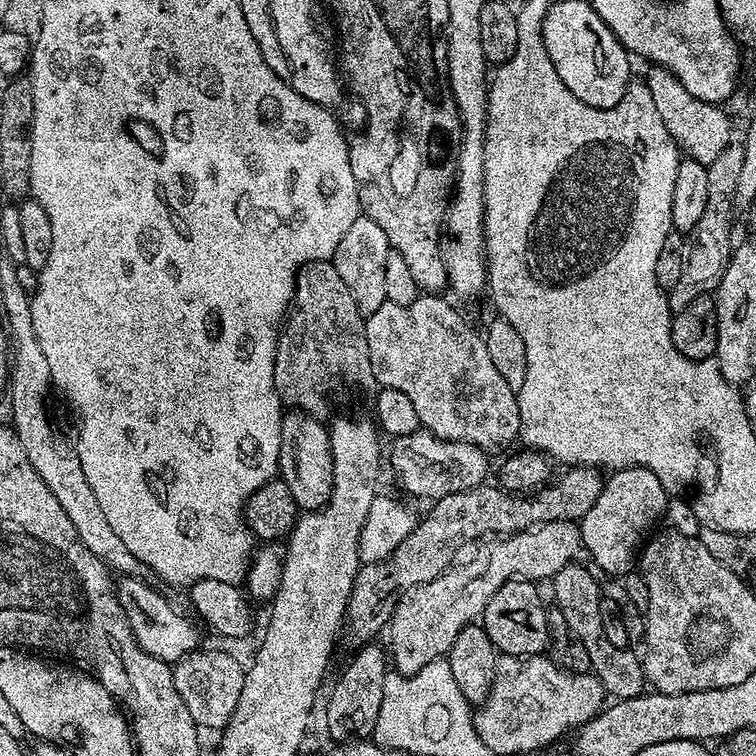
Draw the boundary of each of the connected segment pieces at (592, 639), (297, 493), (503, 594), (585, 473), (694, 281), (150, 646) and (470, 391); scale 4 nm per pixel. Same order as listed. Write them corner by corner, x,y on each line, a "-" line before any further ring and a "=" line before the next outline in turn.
573,562
551,577
552,596
556,599
555,611
562,618
566,618
568,629
586,646
586,654
590,654
592,672
600,680
605,693
612,695
613,692
616,700
629,700
631,696
641,695
645,691
644,666
637,653
635,656
630,649
619,648
608,641
608,632
604,629
604,616
600,613
602,584
592,577
593,569
588,568
583,568
580,562
=
288,410
282,415
282,442
280,443
279,479
290,486
297,509
317,512
330,498
334,486
334,462
325,421
316,420
311,412
=
507,580
484,607
482,623
497,653
505,656
538,656
549,647
550,612
544,609
544,600
536,588
539,587
530,580
=
572,466
564,470
560,477
558,476
547,486
531,494
505,492
495,483
485,482
477,488
462,490
458,494
446,494
446,498
435,501
429,507
432,509
429,510
428,517
425,520
423,517
417,523
416,529
410,534
406,534
402,546
398,546
398,550
394,550
394,554
390,554
382,562
360,565
358,574
354,578
354,586
350,590
346,617
346,636
348,632
348,640
352,643
351,647
353,649
363,648
365,644
375,641
376,635
379,632
381,635
387,629
400,599
410,589
438,578
453,567
454,561
457,559
455,556
459,554
460,548
466,547
471,540
476,540
479,536
486,535
487,532
496,532
492,534
525,532
527,528
533,528
535,524
545,524
555,520
579,522
588,513
590,506
594,506
594,502
598,502
598,494
602,494
605,477
602,475
601,469
595,466
=
730,142
714,158
714,162
707,164
706,187
710,194
706,198
706,210
702,218
698,218
698,226
694,226
690,233
690,239
686,244
686,259
682,278
678,283
667,289
668,306
673,313
686,310
690,302
694,302
699,296
709,295
720,283
724,267
732,256
734,239
732,240
732,211
738,208
736,203
736,191
738,190
738,174
742,174
742,162
744,161
744,150
739,143
=
124,578
116,584
116,597
130,622
130,630
138,646
142,646
142,650
154,658
175,662
181,660
187,652
197,651
202,641
199,630
160,592
159,587
133,579
=
422,294
410,303
409,306
400,306
398,303
387,300
380,309
365,319
364,329
366,330
367,350
370,351
370,364
373,381
379,386
388,389
399,390
410,402
414,404
414,410
418,413
421,427
425,431
435,434
442,440
466,441
468,444
478,445
478,447
491,450
491,448
500,448
512,440
519,437
521,416
518,414
517,391
507,385
503,380
502,374
494,367
491,361
490,352
486,348
483,335
477,334
468,328
465,320
458,314
457,310
444,300
438,294

